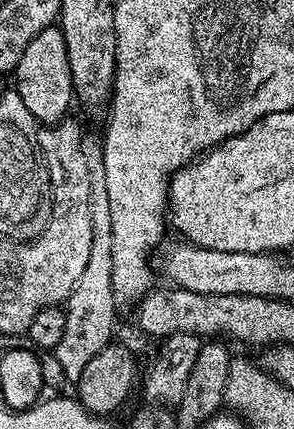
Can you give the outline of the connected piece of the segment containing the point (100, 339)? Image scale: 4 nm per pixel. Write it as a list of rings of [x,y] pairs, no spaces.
[[[92,136],[85,139],[85,155],[91,168],[91,257],[87,260],[87,268],[83,268],[83,276],[79,284],[72,290],[71,296],[65,302],[67,316],[66,331],[63,339],[53,351],[58,369],[75,382],[87,368],[92,357],[97,356],[103,347],[110,345],[110,336],[115,324],[115,308],[117,301],[111,284],[111,208],[107,200],[107,176],[103,168],[102,143]]]

